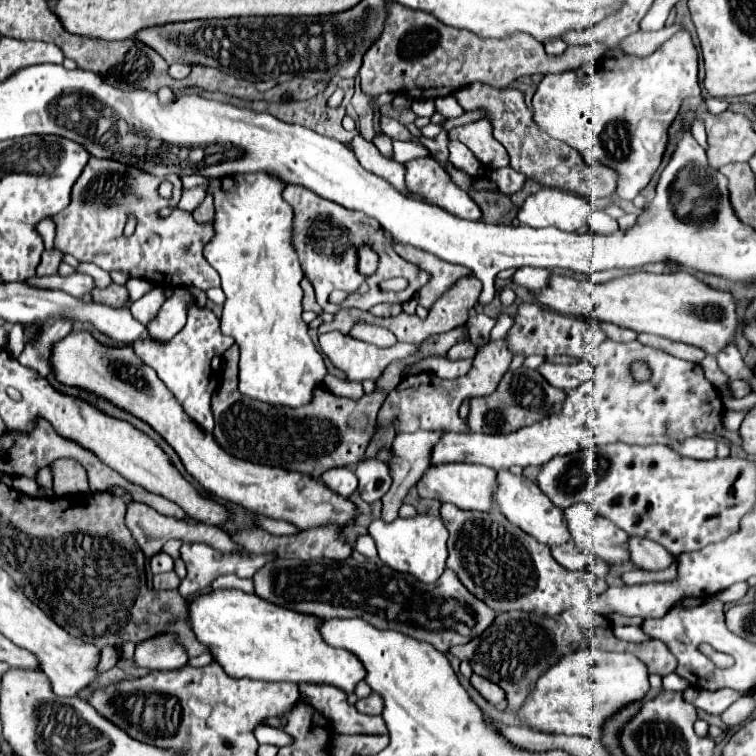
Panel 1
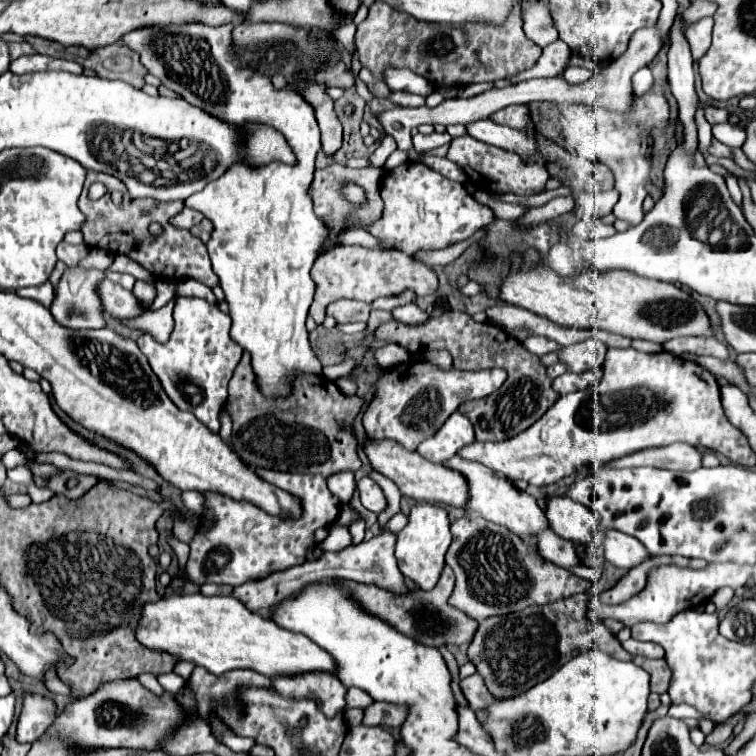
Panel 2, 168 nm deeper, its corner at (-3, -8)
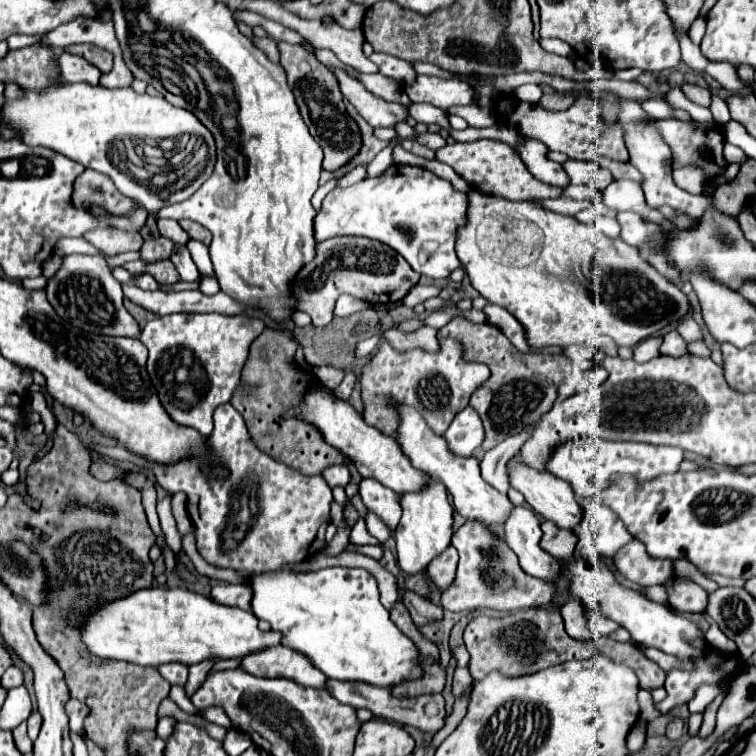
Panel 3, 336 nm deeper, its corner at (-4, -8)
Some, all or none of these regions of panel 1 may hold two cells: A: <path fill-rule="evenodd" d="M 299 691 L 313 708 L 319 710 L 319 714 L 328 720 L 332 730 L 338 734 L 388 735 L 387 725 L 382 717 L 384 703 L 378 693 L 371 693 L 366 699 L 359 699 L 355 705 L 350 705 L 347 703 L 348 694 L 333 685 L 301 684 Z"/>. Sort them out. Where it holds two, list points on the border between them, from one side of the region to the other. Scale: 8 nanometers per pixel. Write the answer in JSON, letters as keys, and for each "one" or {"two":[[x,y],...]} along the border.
{"A":{"two":[[353,706],[360,712],[381,714]]}}

